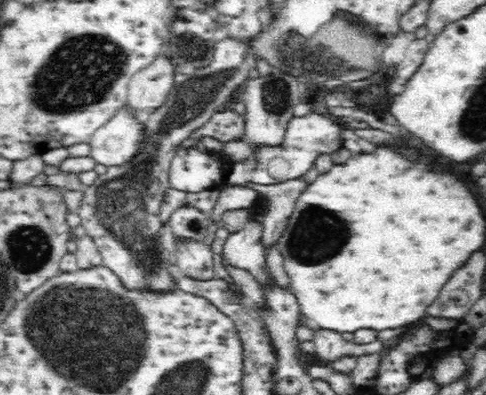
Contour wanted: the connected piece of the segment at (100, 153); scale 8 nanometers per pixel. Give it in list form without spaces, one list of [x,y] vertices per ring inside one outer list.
[[[123,106],[118,114],[119,116],[114,116],[95,130],[88,143],[90,158],[96,164],[119,167],[130,162],[140,152],[140,145],[144,140],[141,118],[133,117],[127,106]]]

